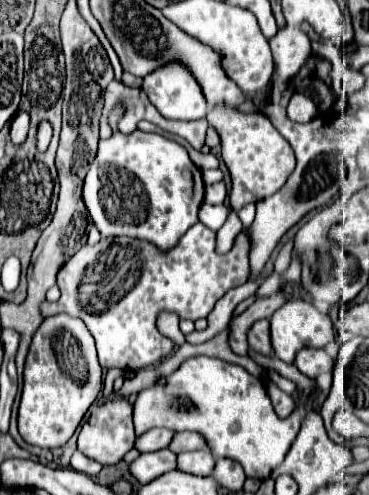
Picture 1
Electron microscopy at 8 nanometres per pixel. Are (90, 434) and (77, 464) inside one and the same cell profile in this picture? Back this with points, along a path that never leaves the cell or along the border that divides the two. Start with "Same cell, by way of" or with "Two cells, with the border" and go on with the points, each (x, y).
Two cells, with the border (78, 450), (83, 452), (88, 458), (103, 464), (103, 466)

